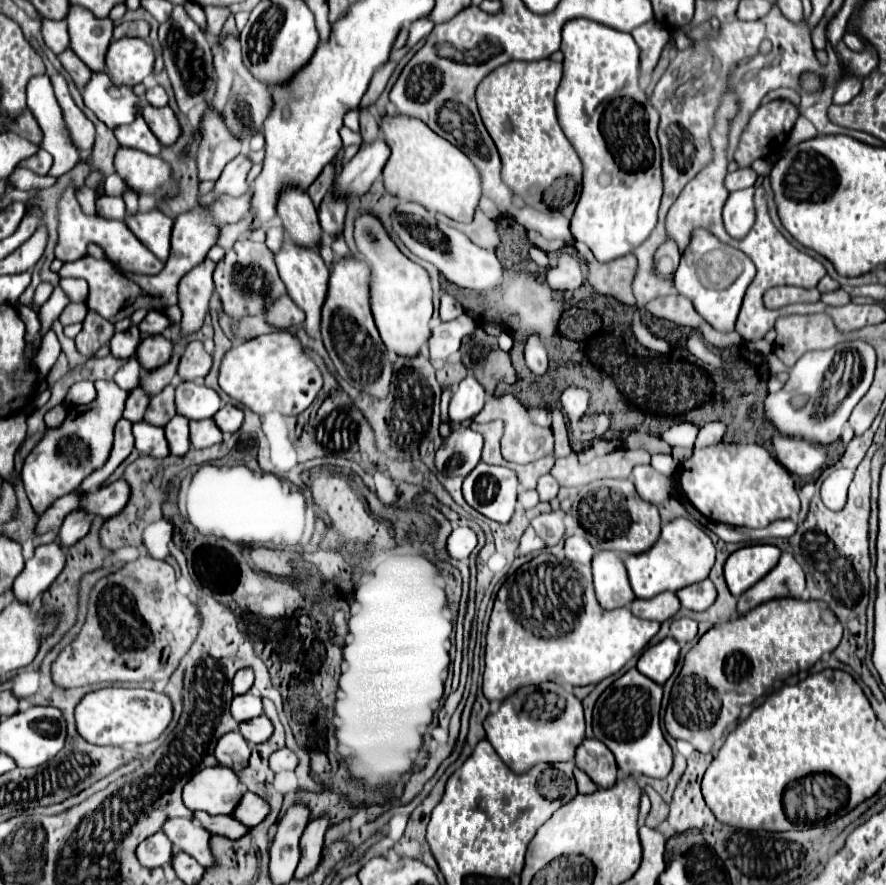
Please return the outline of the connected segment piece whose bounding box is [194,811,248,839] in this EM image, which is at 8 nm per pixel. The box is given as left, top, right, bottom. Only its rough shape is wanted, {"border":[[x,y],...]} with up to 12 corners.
{"border":[[194,811],[194,819],[212,835],[238,839],[248,831],[230,815]]}

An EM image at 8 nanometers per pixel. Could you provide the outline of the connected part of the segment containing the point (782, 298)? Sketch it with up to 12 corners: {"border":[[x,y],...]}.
{"border":[[772,287],[764,293],[768,309],[820,301],[818,289]]}

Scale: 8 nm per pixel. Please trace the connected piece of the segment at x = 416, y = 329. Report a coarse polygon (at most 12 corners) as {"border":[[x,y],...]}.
{"border":[[374,215],[354,225],[372,267],[384,345],[416,357],[430,339],[432,287]]}

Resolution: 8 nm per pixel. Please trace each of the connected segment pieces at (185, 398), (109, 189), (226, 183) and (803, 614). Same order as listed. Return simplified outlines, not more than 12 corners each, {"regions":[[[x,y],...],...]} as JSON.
{"regions":[[[192,381],[176,385],[176,413],[206,419],[220,409],[220,397]],[[116,173],[106,177],[108,195],[124,195],[128,187]],[[240,153],[224,167],[214,189],[200,195],[198,205],[208,207],[224,195],[244,195],[248,167]],[[772,599],[706,631],[682,671],[722,701],[714,745],[744,705],[834,651],[824,601]]]}

